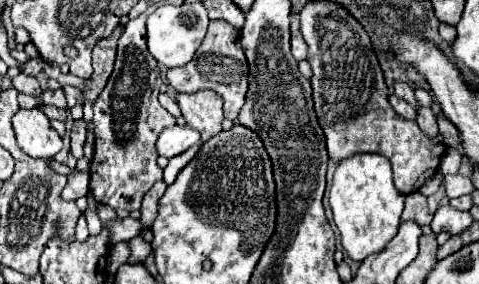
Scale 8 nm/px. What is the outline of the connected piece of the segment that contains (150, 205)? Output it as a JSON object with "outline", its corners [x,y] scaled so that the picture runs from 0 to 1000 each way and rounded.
{"outline":[[[330,634],[330,641],[313,662],[313,676],[301,690],[301,704],[296,704],[296,761],[292,761],[292,782],[296,782],[305,803],[313,803],[317,782],[326,775],[330,718],[334,718],[334,697],[338,697],[342,676],[347,676],[347,641],[342,641],[342,634]]]}

